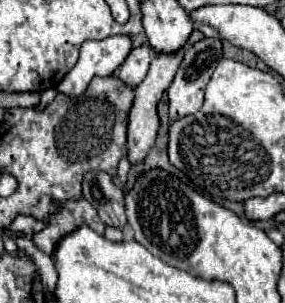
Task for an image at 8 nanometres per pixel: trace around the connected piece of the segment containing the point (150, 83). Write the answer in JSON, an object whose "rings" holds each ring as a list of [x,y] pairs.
{"rings":[[[187,48],[179,50],[177,54],[155,54],[153,56],[153,62],[151,62],[151,68],[149,68],[149,74],[145,76],[145,80],[135,88],[135,102],[133,102],[133,108],[129,112],[129,132],[127,132],[127,158],[131,164],[139,164],[143,162],[143,158],[149,154],[149,150],[153,148],[155,144],[155,138],[157,138],[157,128],[159,128],[159,116],[157,116],[157,102],[161,100],[161,94],[169,88],[169,84],[173,82],[175,78],[175,72],[177,72],[177,66],[181,64],[183,60],[183,54],[185,54]]]}

